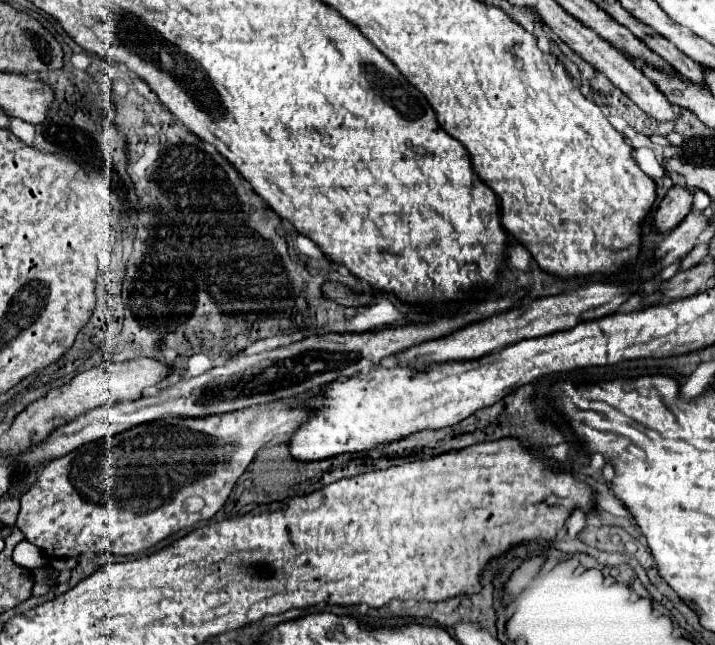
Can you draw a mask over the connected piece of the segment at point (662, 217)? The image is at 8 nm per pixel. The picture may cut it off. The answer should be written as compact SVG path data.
M673 186L659 204L659 210L655 214L655 226L659 230L673 230L693 210L693 198L695 194L687 188Z

